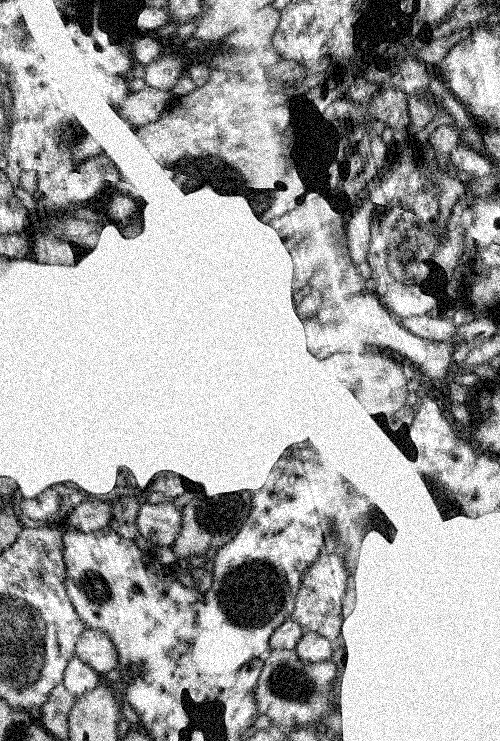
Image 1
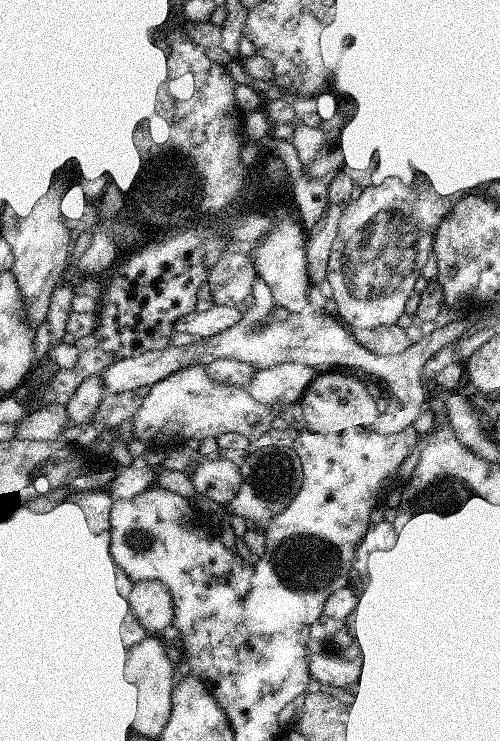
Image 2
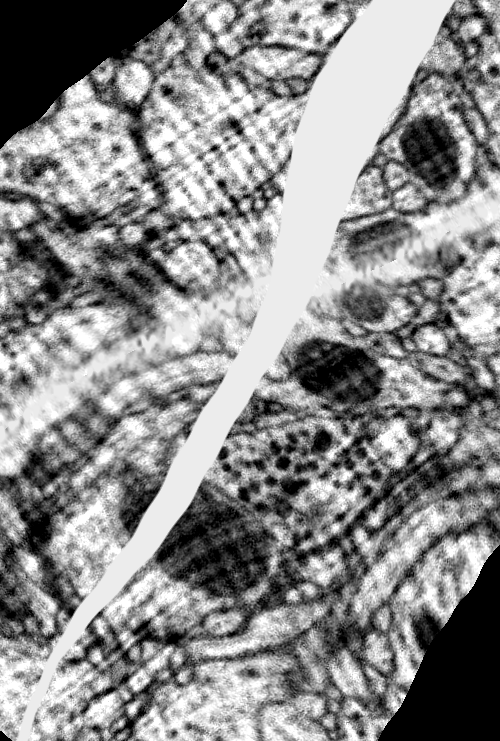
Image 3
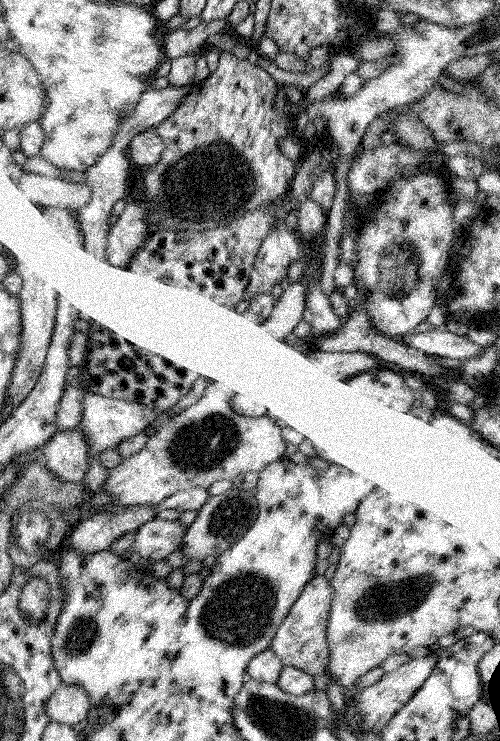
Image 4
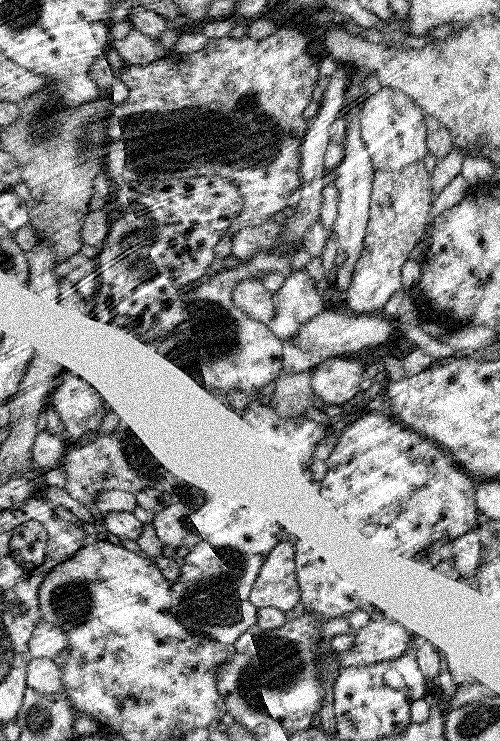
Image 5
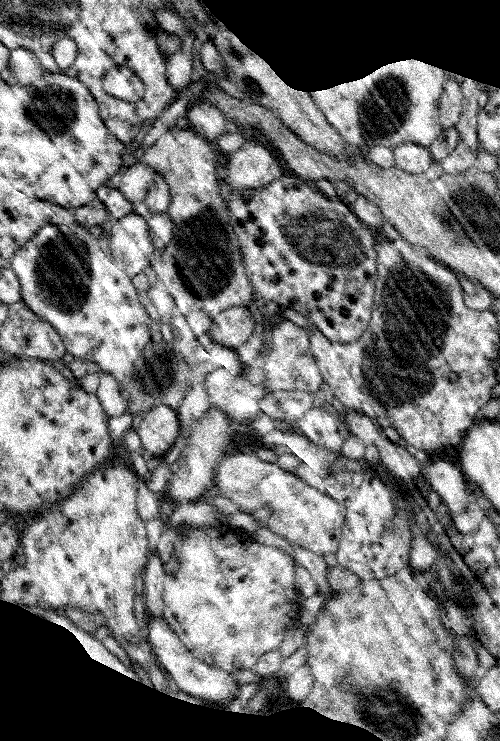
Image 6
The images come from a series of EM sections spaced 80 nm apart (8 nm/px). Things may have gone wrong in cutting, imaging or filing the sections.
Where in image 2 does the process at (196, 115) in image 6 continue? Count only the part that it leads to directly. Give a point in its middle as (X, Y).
(81, 408)

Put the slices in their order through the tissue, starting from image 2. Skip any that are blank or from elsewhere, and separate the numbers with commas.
2, 1, 4, 3, 5, 6

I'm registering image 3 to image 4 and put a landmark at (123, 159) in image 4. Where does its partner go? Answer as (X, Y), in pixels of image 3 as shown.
(253, 627)

